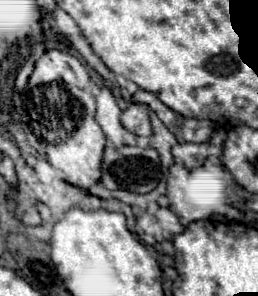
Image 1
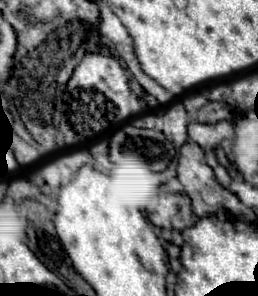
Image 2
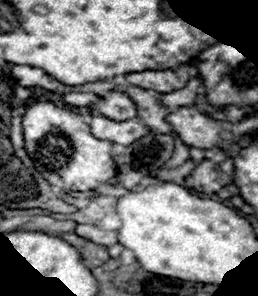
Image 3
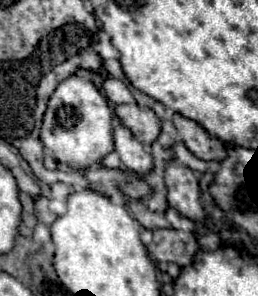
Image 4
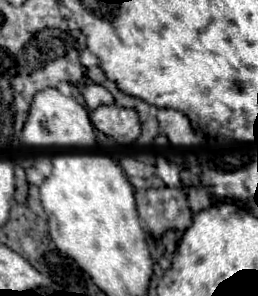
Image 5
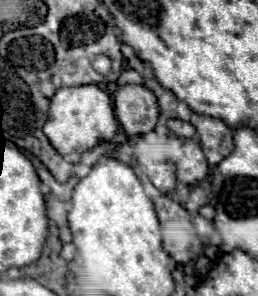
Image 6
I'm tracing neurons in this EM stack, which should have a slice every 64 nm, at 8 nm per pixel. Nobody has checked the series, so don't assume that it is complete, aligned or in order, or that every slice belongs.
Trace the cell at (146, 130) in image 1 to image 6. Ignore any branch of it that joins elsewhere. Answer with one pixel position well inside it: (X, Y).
(136, 108)

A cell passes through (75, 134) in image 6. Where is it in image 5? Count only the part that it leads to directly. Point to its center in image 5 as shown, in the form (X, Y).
(59, 135)

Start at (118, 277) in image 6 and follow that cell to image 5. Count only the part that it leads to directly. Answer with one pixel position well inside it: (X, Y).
(93, 215)

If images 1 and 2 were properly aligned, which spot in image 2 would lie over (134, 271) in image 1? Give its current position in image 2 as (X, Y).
(140, 255)

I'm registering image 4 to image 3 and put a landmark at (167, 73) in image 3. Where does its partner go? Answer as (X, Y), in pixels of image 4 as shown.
(204, 138)

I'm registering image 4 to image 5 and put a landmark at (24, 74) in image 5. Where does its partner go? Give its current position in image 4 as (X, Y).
(46, 64)

